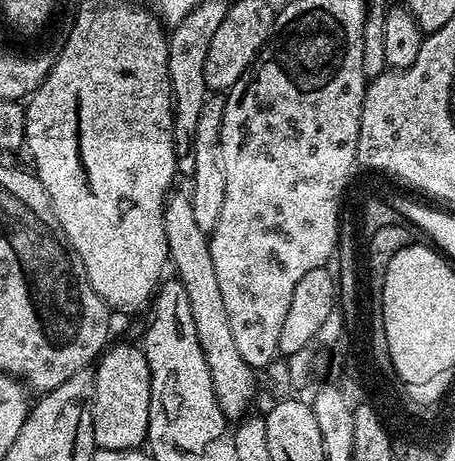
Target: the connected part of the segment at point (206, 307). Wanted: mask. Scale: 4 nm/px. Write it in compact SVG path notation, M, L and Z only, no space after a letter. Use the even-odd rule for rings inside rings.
M172 191L167 194L163 203L163 218L165 219L165 243L170 264L175 265L177 279L185 287L185 296L189 299L189 308L193 314L193 323L197 327L197 343L201 343L201 351L205 355L205 363L209 363L209 371L213 379L213 391L217 395L217 403L228 419L242 419L248 416L251 400L255 397L256 370L245 363L245 358L238 351L233 340L233 330L229 328L229 314L225 312L225 298L221 295L221 287L217 283L217 271L213 268L213 255L209 235L201 231L201 226L193 215L193 203L186 192Z

